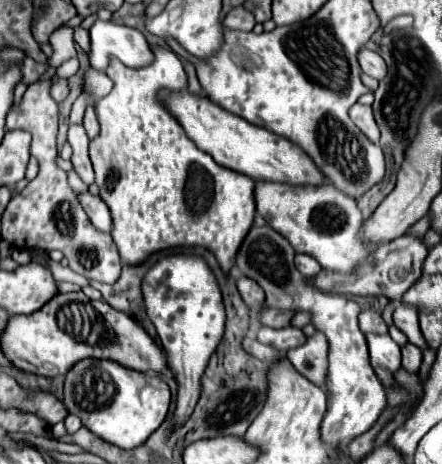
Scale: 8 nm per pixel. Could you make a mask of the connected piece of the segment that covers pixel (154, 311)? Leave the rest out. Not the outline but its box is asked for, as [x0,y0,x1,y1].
[141,255,225,425]

